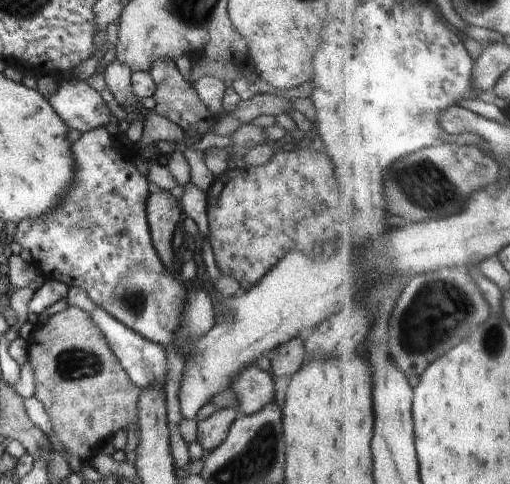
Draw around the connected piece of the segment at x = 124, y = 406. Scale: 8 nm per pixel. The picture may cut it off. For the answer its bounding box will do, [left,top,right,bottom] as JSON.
[26,306,141,463]

